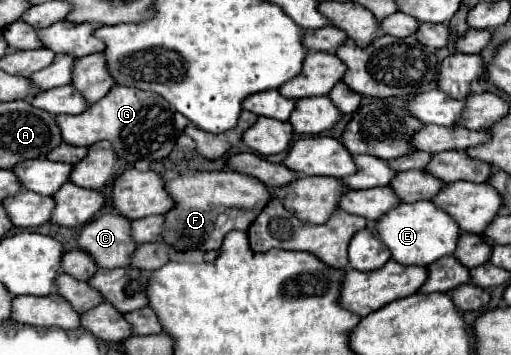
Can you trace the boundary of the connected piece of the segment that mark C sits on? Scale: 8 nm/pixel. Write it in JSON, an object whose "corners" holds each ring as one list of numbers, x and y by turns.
{"corners":[[99,215,93,221,85,223,77,233,77,245,79,249,87,251,93,257,93,261,103,269,129,265,129,257,137,247,129,233,129,221,121,215]]}

